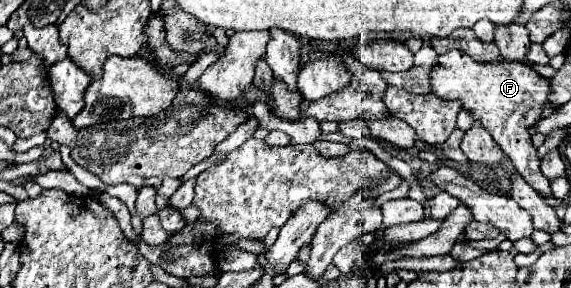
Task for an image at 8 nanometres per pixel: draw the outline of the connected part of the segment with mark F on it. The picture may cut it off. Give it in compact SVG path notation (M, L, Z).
M448 51L436 57L430 73L430 93L442 99L454 99L462 103L462 109L470 111L476 121L492 135L492 139L502 147L506 157L512 161L516 171L532 185L542 197L552 197L550 181L540 171L538 151L532 145L528 129L542 117L542 107L548 103L548 81L540 77L534 69L520 61L490 61L478 63L462 51Z

